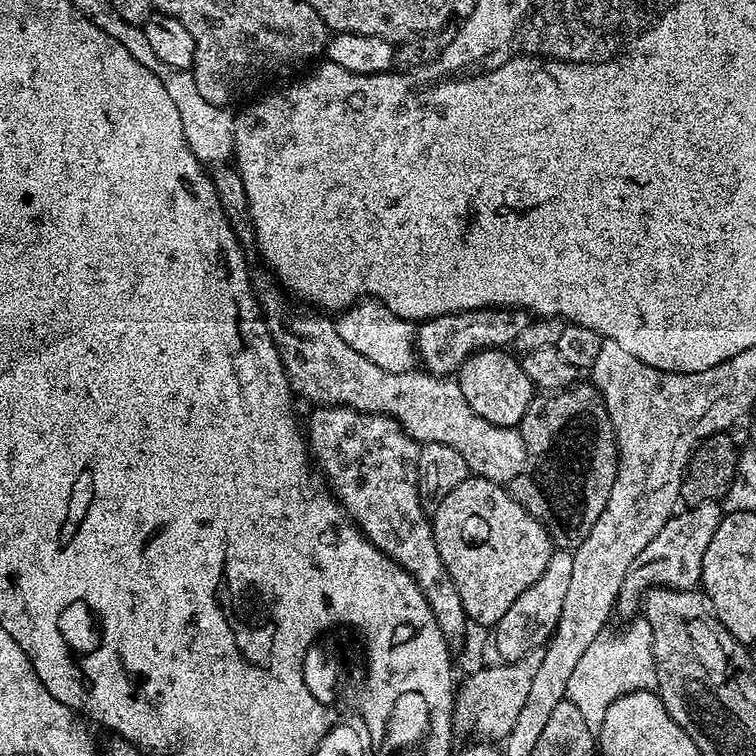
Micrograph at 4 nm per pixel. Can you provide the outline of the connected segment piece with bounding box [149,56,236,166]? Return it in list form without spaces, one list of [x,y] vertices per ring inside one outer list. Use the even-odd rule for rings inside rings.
[[[157,56],[152,60],[149,71],[158,77],[162,86],[166,86],[166,94],[170,94],[170,99],[174,101],[174,107],[178,110],[178,118],[182,118],[182,134],[186,134],[186,142],[197,160],[208,166],[231,161],[236,150],[234,146],[236,122],[233,113],[228,108],[214,106],[214,102],[206,102],[206,98],[198,94],[198,86],[191,71],[166,66]]]

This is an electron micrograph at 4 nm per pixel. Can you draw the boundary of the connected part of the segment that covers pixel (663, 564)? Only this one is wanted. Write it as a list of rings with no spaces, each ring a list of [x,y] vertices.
[[[718,502],[700,503],[696,507],[675,513],[667,520],[662,530],[650,540],[626,572],[614,609],[618,616],[633,617],[641,607],[644,594],[652,587],[695,589],[700,584],[703,555],[724,515],[724,510],[720,507],[722,506]]]

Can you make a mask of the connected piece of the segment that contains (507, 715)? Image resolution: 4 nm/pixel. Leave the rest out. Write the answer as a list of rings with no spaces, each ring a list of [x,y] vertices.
[[[534,647],[522,658],[497,663],[498,666],[482,666],[477,672],[467,675],[453,699],[453,727],[466,734],[476,733],[480,738],[503,741],[513,729],[514,721],[530,694],[531,683],[542,666],[545,647]]]

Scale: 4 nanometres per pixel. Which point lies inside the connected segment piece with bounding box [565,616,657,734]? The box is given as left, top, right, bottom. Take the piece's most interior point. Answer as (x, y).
(613, 665)

